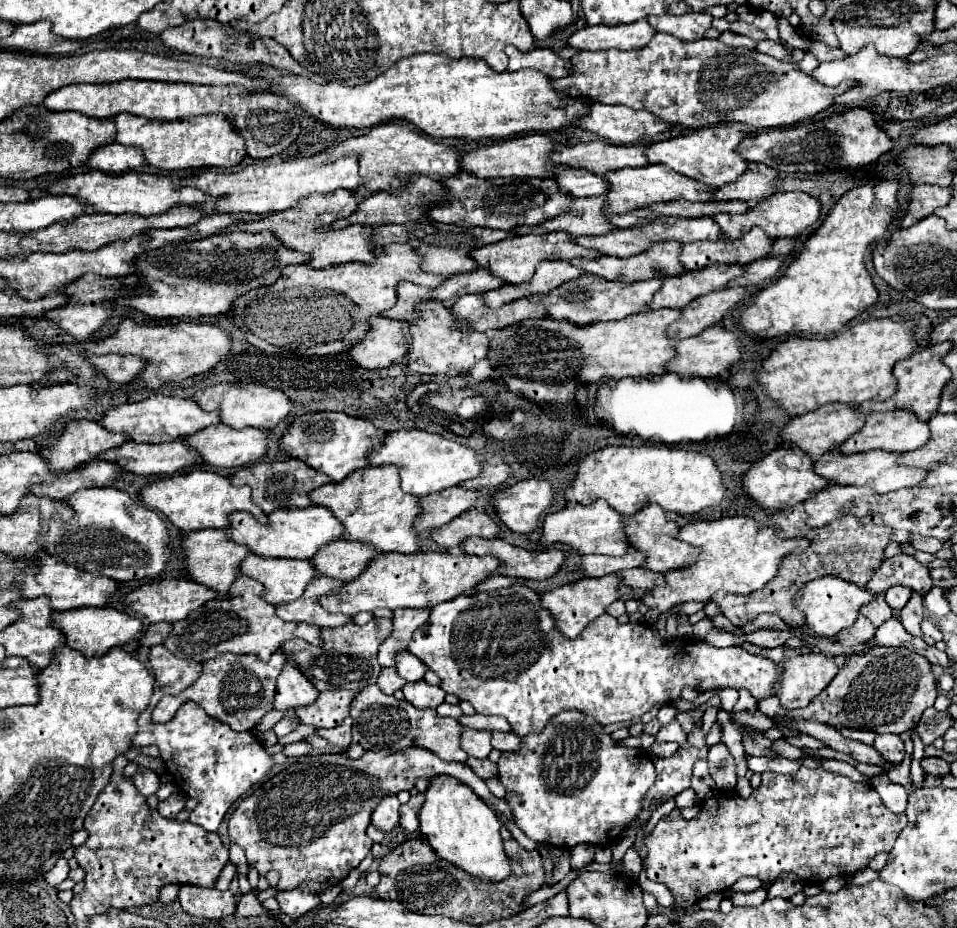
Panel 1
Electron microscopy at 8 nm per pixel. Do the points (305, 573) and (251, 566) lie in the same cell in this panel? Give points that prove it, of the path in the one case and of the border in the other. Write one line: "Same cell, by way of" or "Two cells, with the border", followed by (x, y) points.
Same cell, by way of (278, 572)

